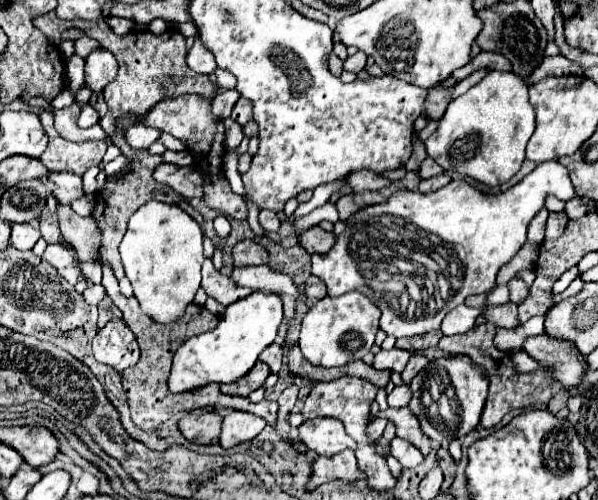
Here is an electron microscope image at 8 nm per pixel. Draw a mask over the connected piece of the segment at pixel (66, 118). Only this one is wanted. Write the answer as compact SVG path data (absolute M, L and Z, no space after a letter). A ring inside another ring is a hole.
M74 102L72 106L66 106L66 108L54 112L54 118L56 118L54 126L56 126L56 130L58 130L58 134L62 138L66 138L70 142L88 142L88 140L104 140L104 138L108 138L100 124L94 124L92 128L86 128L86 130L76 126L78 110L80 110L80 106Z

